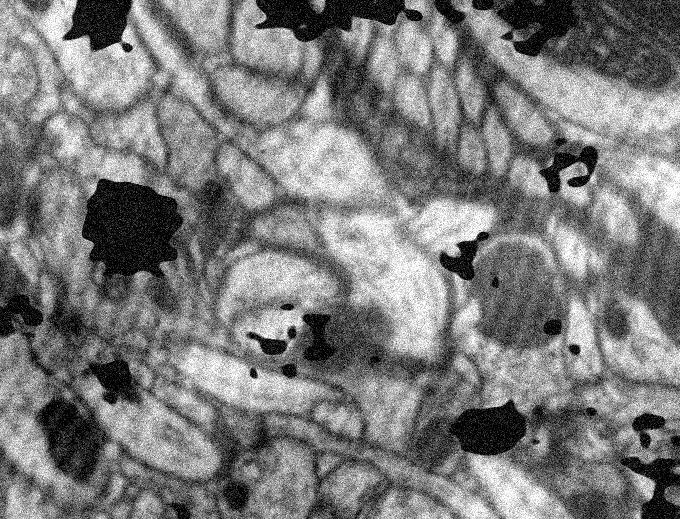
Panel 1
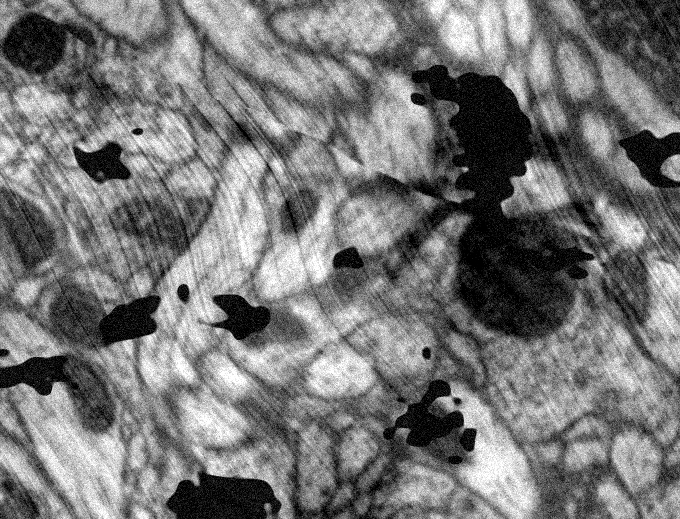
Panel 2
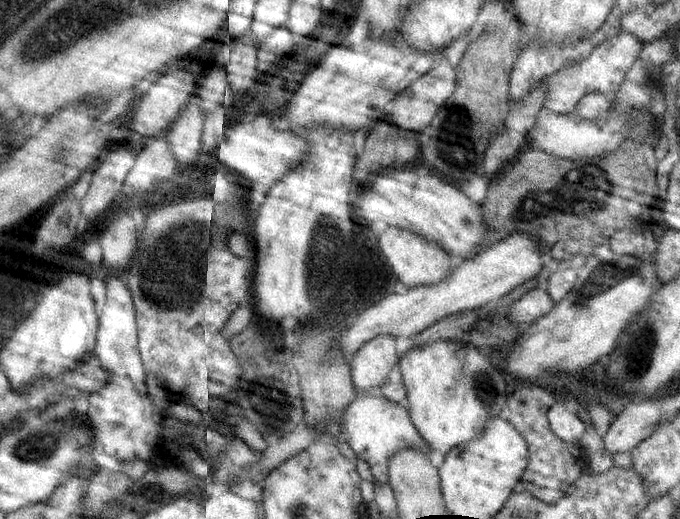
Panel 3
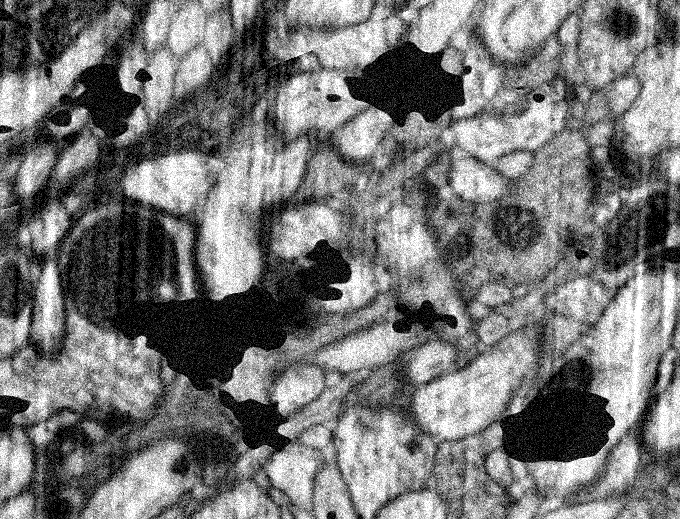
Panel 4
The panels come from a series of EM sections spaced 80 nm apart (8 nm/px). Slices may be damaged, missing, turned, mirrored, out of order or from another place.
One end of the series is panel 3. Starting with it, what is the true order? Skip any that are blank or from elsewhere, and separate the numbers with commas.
3, 1, 4, 2

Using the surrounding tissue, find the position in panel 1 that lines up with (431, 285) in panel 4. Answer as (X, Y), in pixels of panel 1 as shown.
(187, 327)

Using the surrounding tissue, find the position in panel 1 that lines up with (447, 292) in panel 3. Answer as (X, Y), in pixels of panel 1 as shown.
(248, 382)

